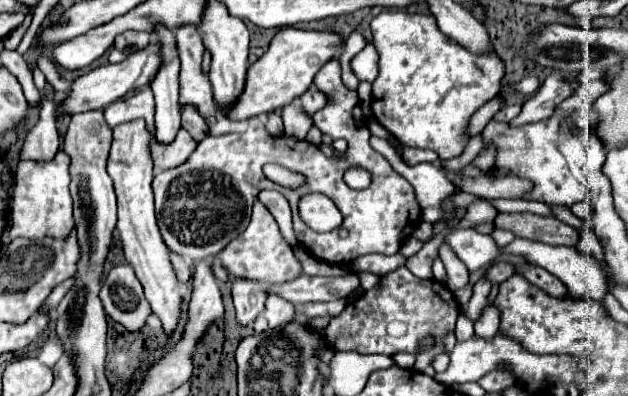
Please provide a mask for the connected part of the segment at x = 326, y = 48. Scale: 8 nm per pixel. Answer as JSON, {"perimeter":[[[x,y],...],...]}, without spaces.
{"perimeter":[[[294,27],[280,29],[268,51],[248,69],[248,85],[244,93],[240,95],[240,101],[236,101],[232,113],[228,113],[230,121],[244,121],[250,117],[256,117],[266,111],[276,111],[286,107],[292,99],[300,97],[308,91],[308,87],[314,81],[314,75],[336,55],[340,55],[344,47],[344,39],[338,33],[330,31],[302,31]]]}

